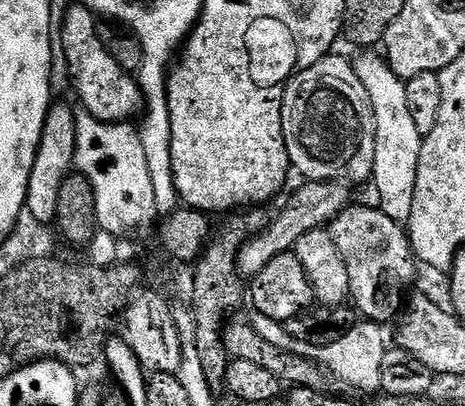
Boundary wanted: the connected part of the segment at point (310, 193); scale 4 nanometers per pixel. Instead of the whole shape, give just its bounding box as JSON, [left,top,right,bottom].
[238,181,352,277]

